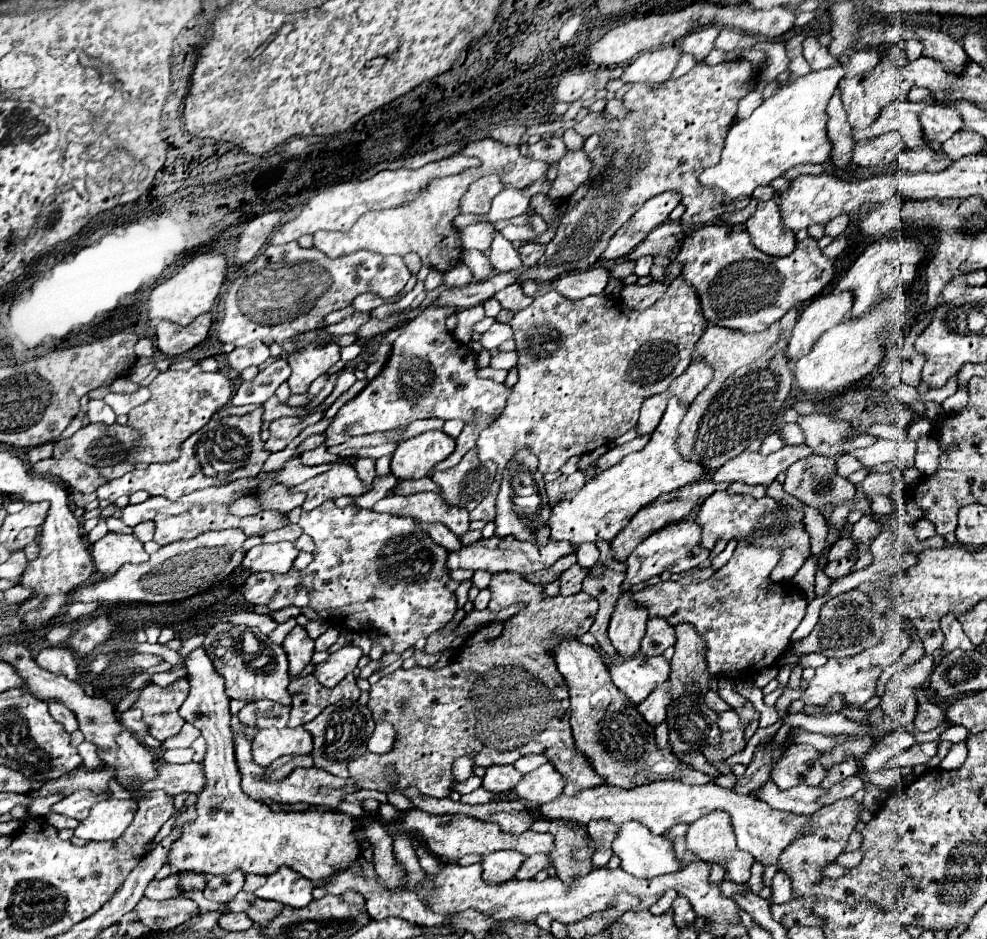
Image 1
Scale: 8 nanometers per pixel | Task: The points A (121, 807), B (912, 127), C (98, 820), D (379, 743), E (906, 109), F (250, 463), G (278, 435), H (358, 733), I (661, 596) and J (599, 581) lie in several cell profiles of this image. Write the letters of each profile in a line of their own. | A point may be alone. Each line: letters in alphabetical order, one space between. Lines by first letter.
A C
B E
D
F
G
H
I
J

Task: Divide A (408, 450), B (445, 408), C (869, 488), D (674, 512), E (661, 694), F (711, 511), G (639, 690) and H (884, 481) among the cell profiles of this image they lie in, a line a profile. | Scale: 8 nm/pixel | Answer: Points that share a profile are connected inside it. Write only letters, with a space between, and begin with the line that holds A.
A
B
C H
D
E
F
G

